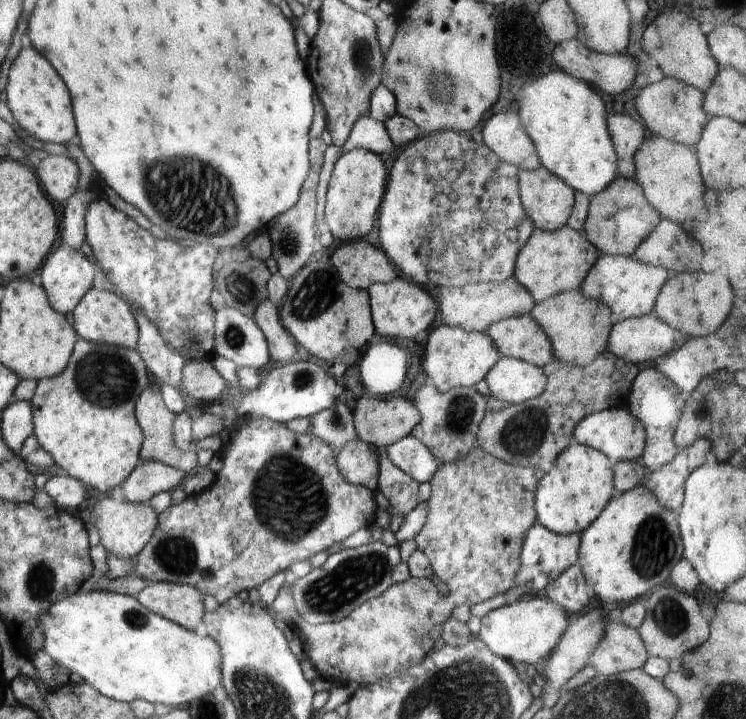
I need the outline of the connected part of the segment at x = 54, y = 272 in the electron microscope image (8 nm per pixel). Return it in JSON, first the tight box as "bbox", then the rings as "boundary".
{"bbox":[39,243,96,315],"boundary":[[[63,243],[47,256],[40,267],[39,274],[42,277],[41,286],[50,300],[52,309],[66,315],[68,312],[73,312],[84,294],[93,288],[96,268],[81,251],[76,251],[67,243]]]}

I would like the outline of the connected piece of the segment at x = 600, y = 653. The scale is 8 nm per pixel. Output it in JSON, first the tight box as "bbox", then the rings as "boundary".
{"bbox":[588,619,648,675],"boundary":[[[610,619],[588,665],[595,668],[597,675],[612,675],[641,669],[648,658],[638,630]]]}

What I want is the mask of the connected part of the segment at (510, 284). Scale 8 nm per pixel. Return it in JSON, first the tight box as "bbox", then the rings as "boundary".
{"bbox":[440,277,534,331],"boundary":[[[515,277],[503,282],[476,282],[462,287],[448,288],[440,294],[440,312],[442,321],[447,326],[462,327],[467,331],[488,331],[489,327],[503,319],[530,315],[534,300],[529,291],[521,286]]]}

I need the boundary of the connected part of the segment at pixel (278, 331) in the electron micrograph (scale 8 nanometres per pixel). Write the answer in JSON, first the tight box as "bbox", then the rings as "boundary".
{"bbox":[253,299,297,365],"boundary":[[[269,299],[264,300],[253,313],[254,323],[266,338],[269,356],[278,365],[286,365],[297,354],[294,338],[284,329],[279,312]]]}

